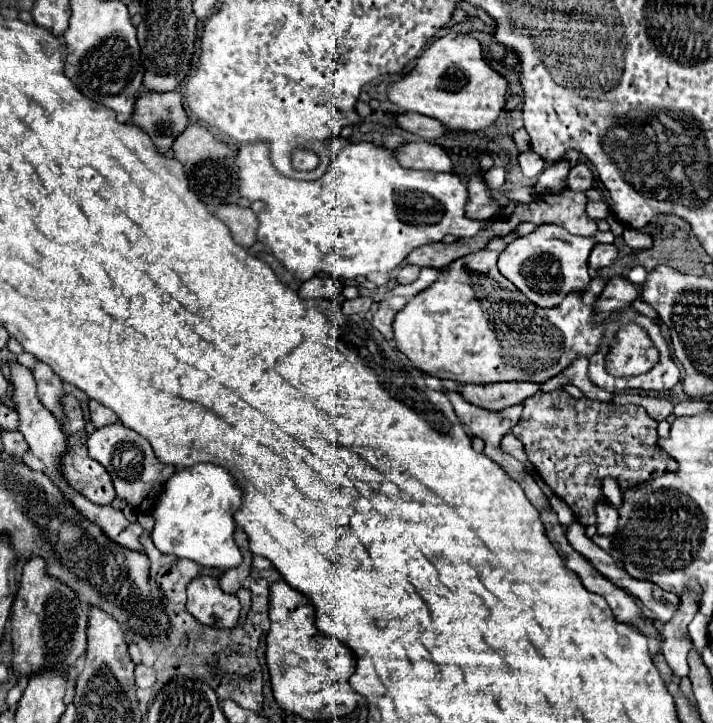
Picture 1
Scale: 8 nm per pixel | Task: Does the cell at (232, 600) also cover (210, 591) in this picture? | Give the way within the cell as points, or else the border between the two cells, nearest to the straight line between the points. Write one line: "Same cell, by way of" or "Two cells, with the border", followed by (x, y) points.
Same cell, by way of (231, 600)

